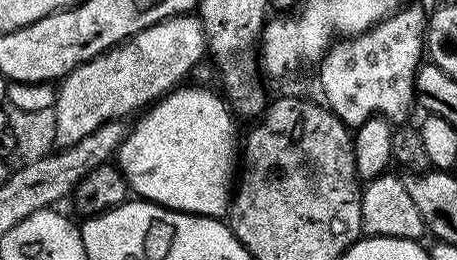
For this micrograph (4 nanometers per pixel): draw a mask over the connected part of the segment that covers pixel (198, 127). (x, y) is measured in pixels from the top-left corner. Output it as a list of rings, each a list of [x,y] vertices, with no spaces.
[[[174,88],[140,114],[142,117],[138,119],[137,126],[126,132],[118,146],[115,164],[138,198],[175,209],[178,213],[221,219],[229,212],[231,194],[235,189],[235,174],[239,169],[239,137],[237,141],[237,129],[233,126],[235,117],[230,106],[220,96],[217,98],[207,89],[183,88]]]

